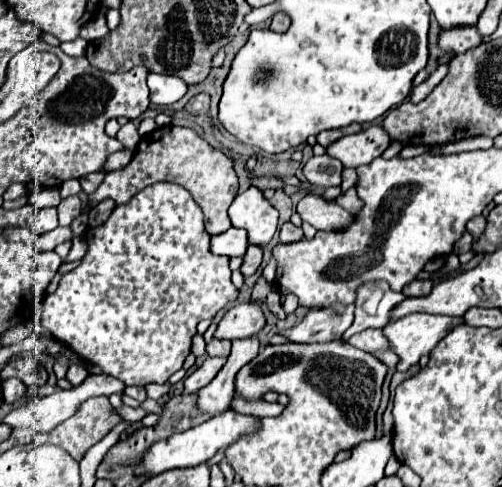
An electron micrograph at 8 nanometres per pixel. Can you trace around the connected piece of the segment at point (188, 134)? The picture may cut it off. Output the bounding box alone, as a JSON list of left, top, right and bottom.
[89,125,239,235]

